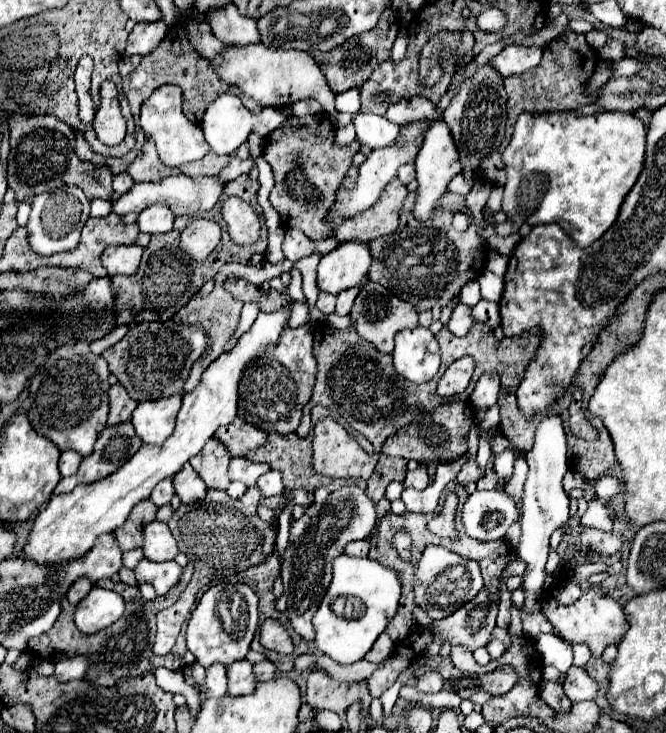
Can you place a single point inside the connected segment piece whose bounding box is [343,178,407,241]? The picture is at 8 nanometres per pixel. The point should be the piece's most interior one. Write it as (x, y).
(383, 219)

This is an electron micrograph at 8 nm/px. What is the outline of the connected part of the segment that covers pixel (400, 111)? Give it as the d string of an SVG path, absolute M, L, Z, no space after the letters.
M409 97L409 99L399 99L397 103L391 103L385 117L391 123L405 125L409 121L421 121L425 117L433 117L433 113L437 113L437 107L427 97Z

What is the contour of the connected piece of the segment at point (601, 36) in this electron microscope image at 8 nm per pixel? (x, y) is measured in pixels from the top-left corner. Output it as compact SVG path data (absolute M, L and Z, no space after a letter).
M593 29L593 31L585 33L585 39L587 39L587 43L589 43L589 45L593 45L593 49L599 49L599 47L603 47L603 45L605 45L605 41L607 41L609 37L607 37L607 33L605 33L605 31Z

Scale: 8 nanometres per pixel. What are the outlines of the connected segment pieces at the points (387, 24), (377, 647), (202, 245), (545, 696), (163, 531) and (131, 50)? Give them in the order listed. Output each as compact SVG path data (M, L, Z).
M385 9L379 23L375 25L375 29L371 29L371 31L359 35L359 37L351 37L349 41L345 41L343 45L339 45L339 47L335 47L331 51L313 53L313 59L321 67L331 91L341 93L341 91L347 91L351 87L361 87L365 83L365 79L373 73L373 67L377 67L379 63L389 59L391 45L393 45L393 41L397 37L397 31L399 31L397 15L391 9Z
M383 633L383 635L375 641L373 649L365 655L365 661L371 661L371 663L381 663L385 657L389 657L389 655L393 653L393 649L395 649L393 641L389 641L389 635L387 635L387 633Z
M193 219L181 233L181 245L179 249L193 259L195 263L203 263L205 257L213 251L213 247L219 243L219 225L211 219Z
M541 681L539 683L539 697L553 707L557 713L567 713L571 709L571 701L563 695L561 683L551 683L551 681Z
M153 521L143 529L143 533L145 533L143 551L145 551L145 557L149 561L161 563L161 561L173 561L175 559L179 549L177 549L177 541L171 535L167 523Z
M163 19L151 23L137 23L129 33L129 45L125 53L127 55L151 53L159 45L161 37L165 37L165 33L167 33L167 25Z

